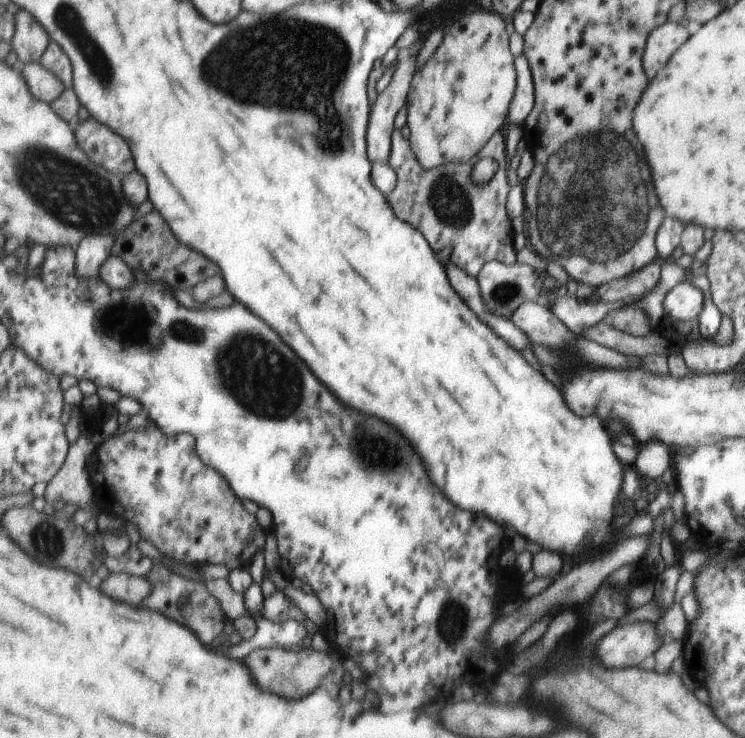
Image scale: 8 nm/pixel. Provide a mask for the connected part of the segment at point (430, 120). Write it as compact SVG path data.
M475 11L470 14L461 12L457 17L454 18L452 26L445 28L444 38L440 43L440 46L436 48L434 56L420 68L415 70L414 78L410 82L410 92L406 96L406 108L408 108L408 114L406 114L406 125L405 134L406 137L411 141L411 146L414 148L416 158L419 159L420 166L423 166L426 170L436 169L439 166L447 165L448 162L463 163L468 162L475 155L481 155L483 146L491 140L495 134L503 131L509 124L508 118L511 117L511 105L515 98L516 89L519 88L519 74L516 70L516 55L512 54L511 49L511 36L506 30L506 22L509 17L503 17L500 13Z

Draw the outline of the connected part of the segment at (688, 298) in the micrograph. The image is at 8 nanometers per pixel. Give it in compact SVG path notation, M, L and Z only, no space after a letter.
M680 282L676 284L669 292L667 292L663 307L667 320L686 320L690 321L700 316L700 308L704 308L705 295L702 290L698 290L696 285L690 284L690 282Z

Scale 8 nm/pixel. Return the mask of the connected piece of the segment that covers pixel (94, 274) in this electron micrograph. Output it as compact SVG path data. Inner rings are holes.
M99 233L86 238L77 249L78 276L82 280L94 280L101 276L102 266L113 255L118 235Z

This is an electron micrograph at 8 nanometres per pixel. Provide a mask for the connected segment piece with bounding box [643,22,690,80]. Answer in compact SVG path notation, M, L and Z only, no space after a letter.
M665 22L650 34L643 50L643 66L650 80L667 66L667 62L686 44L688 36L688 29L676 22Z

